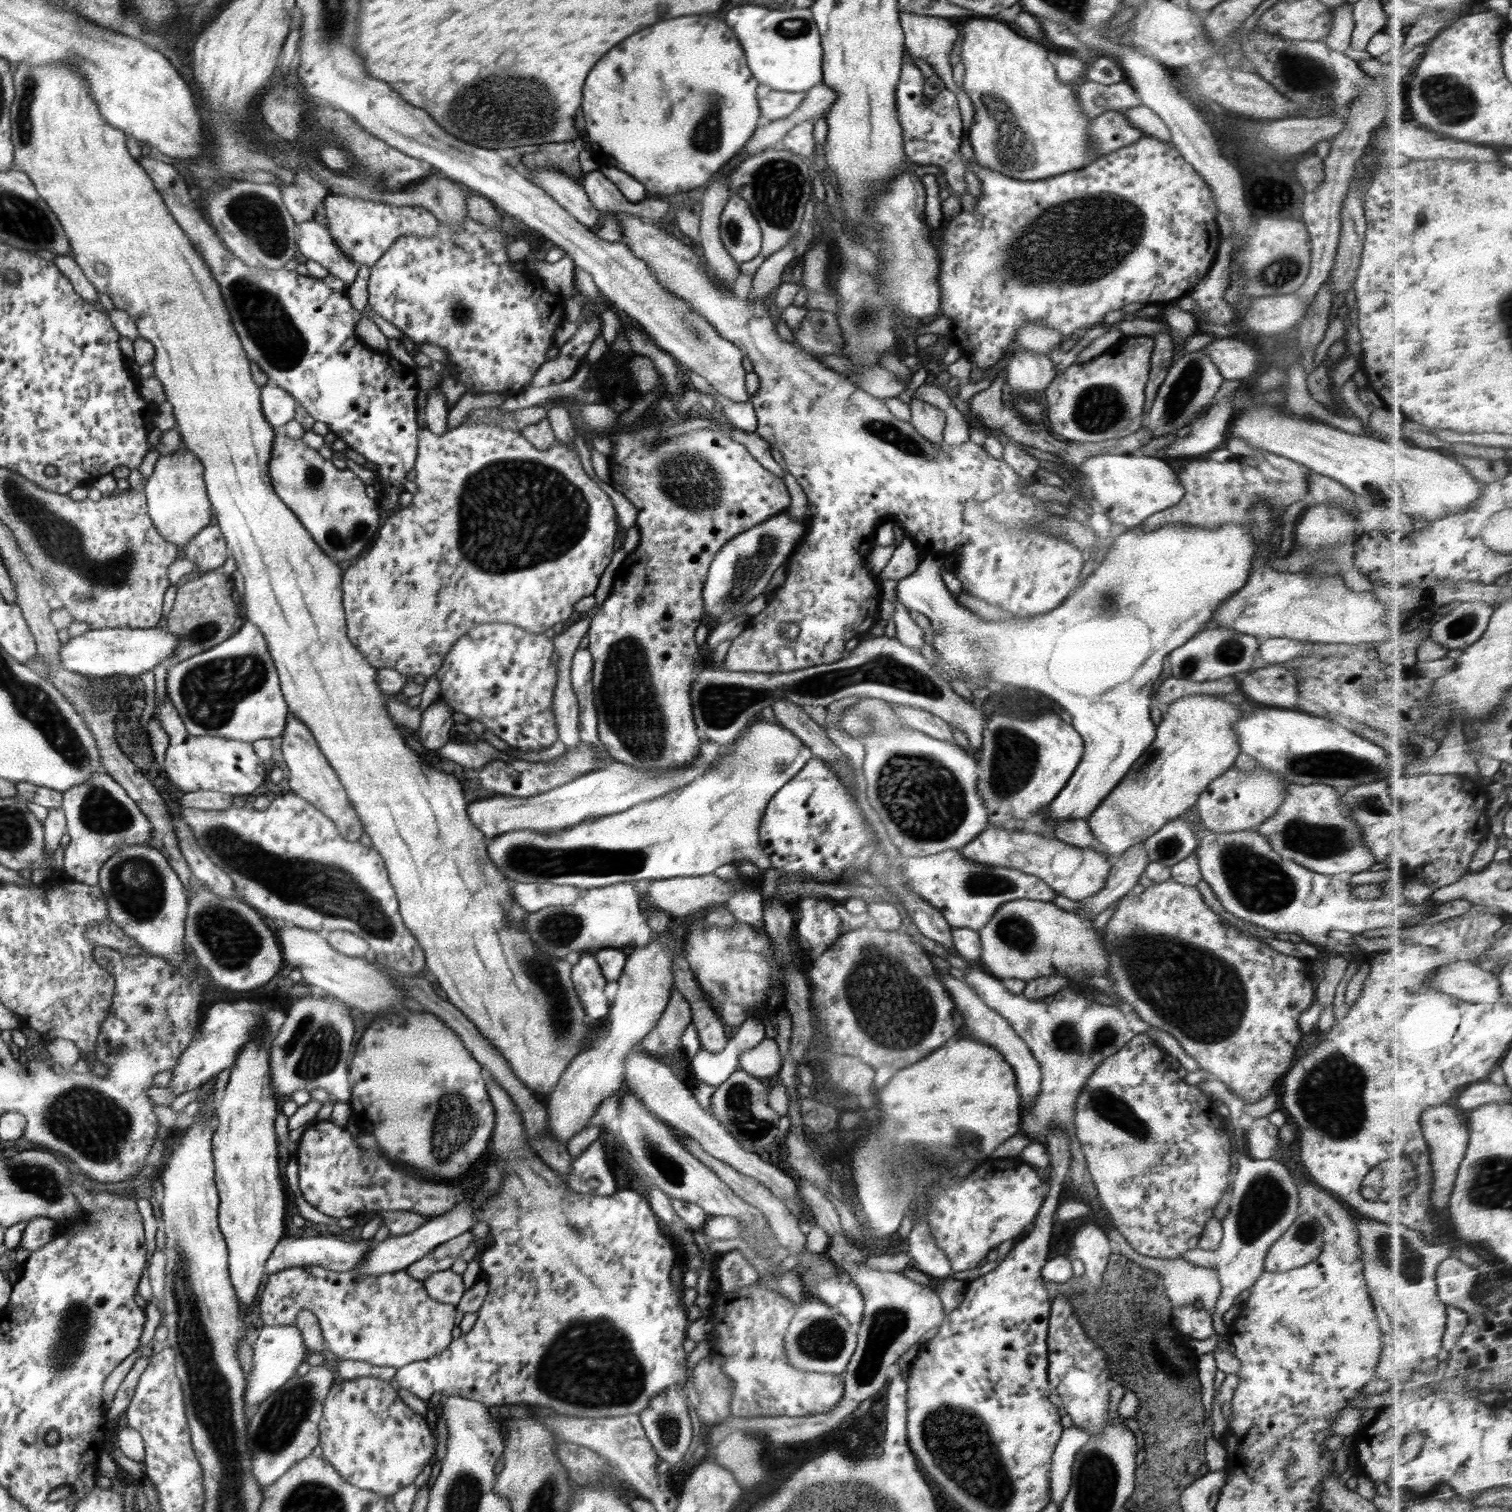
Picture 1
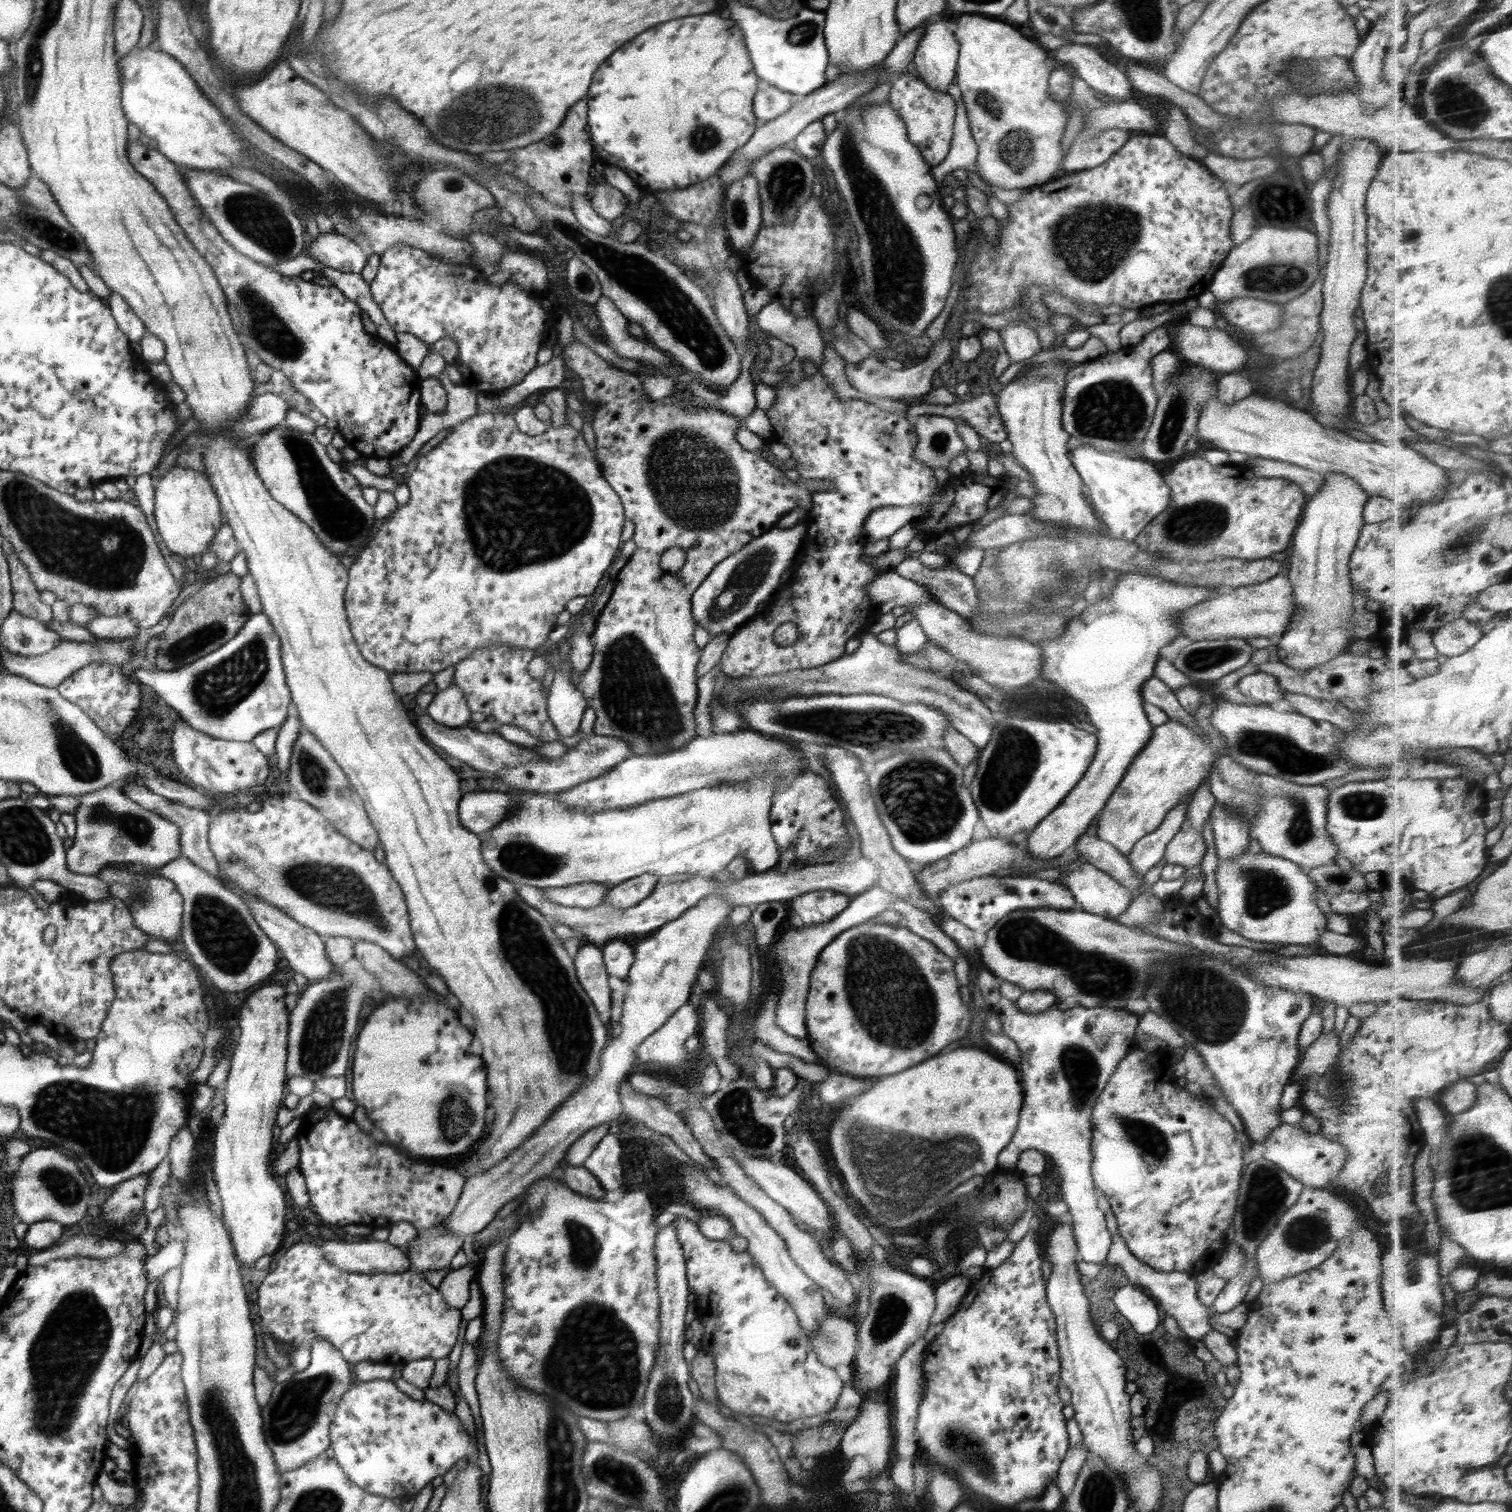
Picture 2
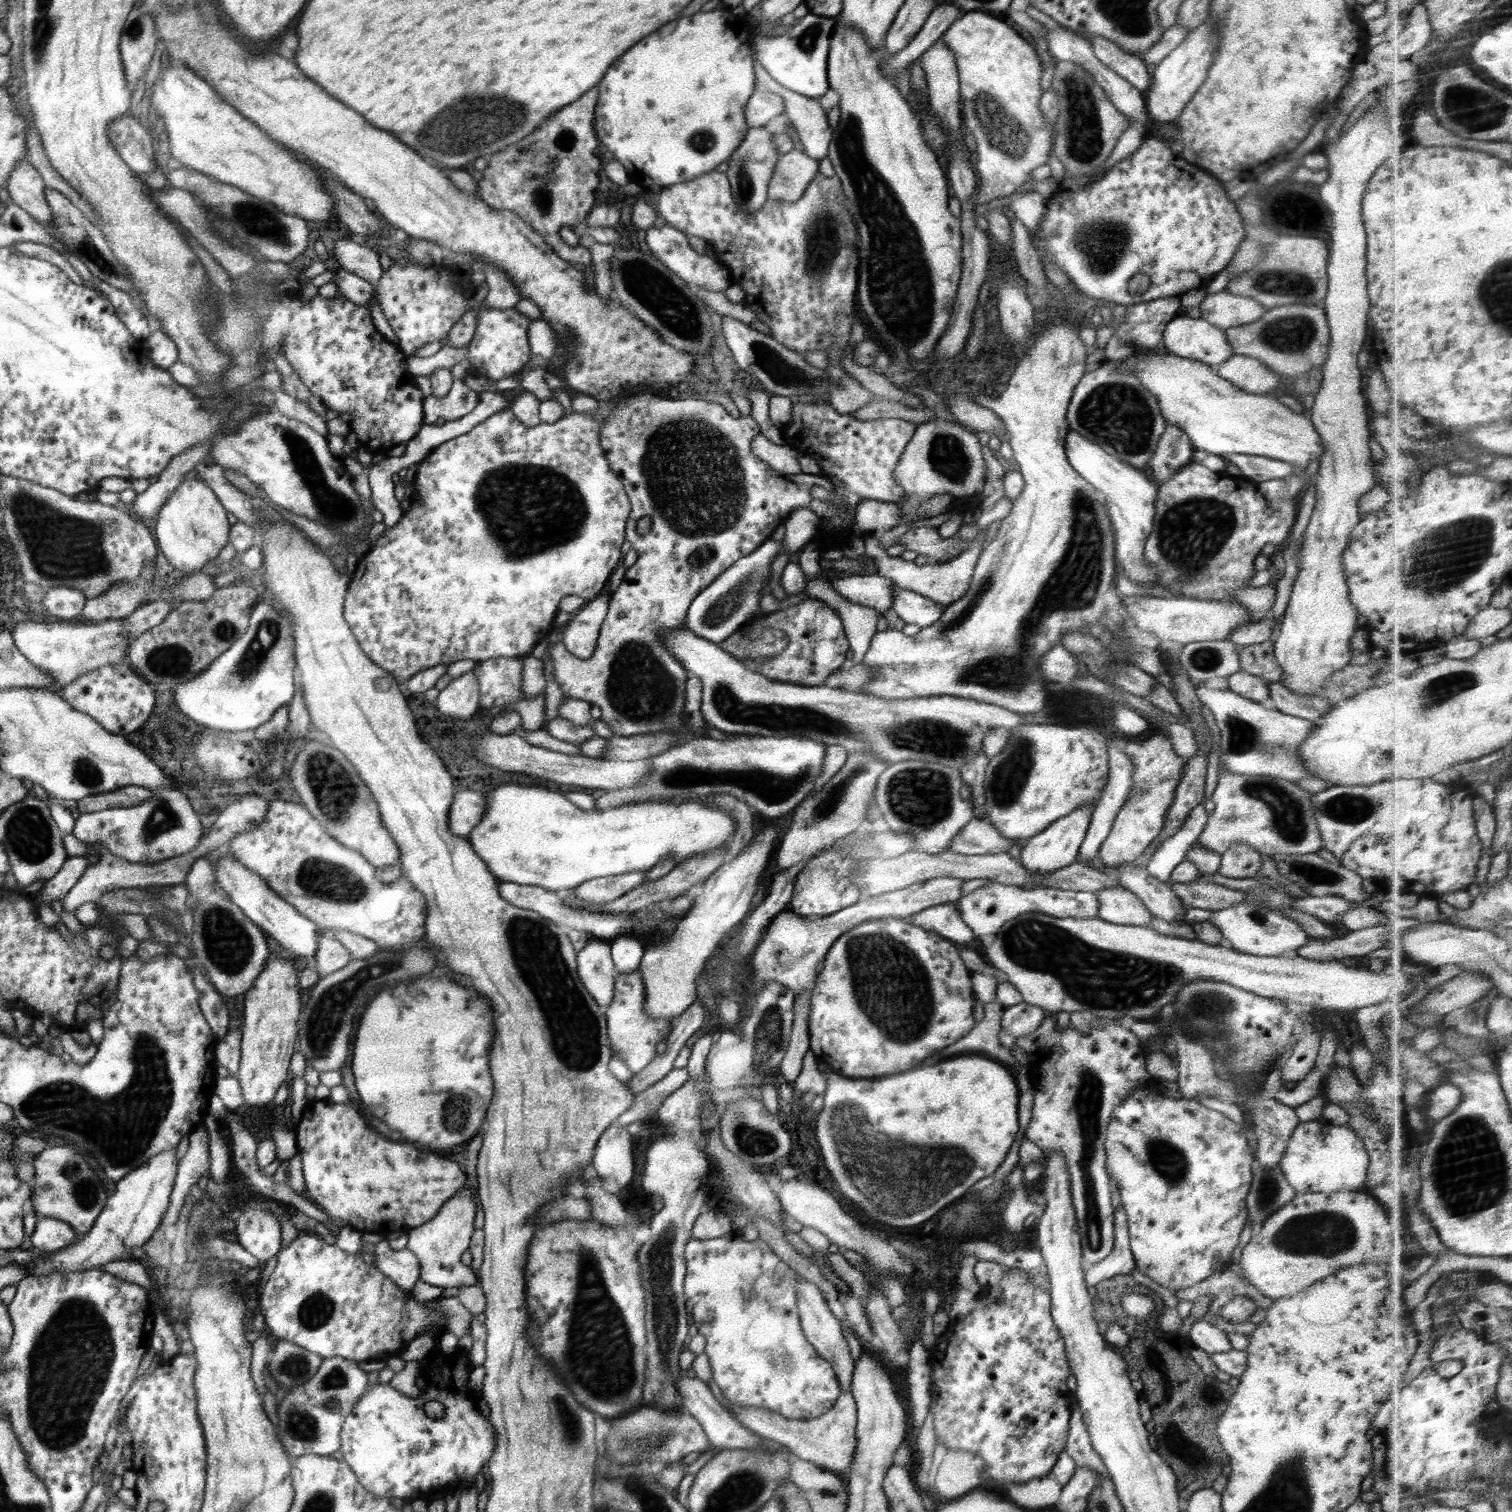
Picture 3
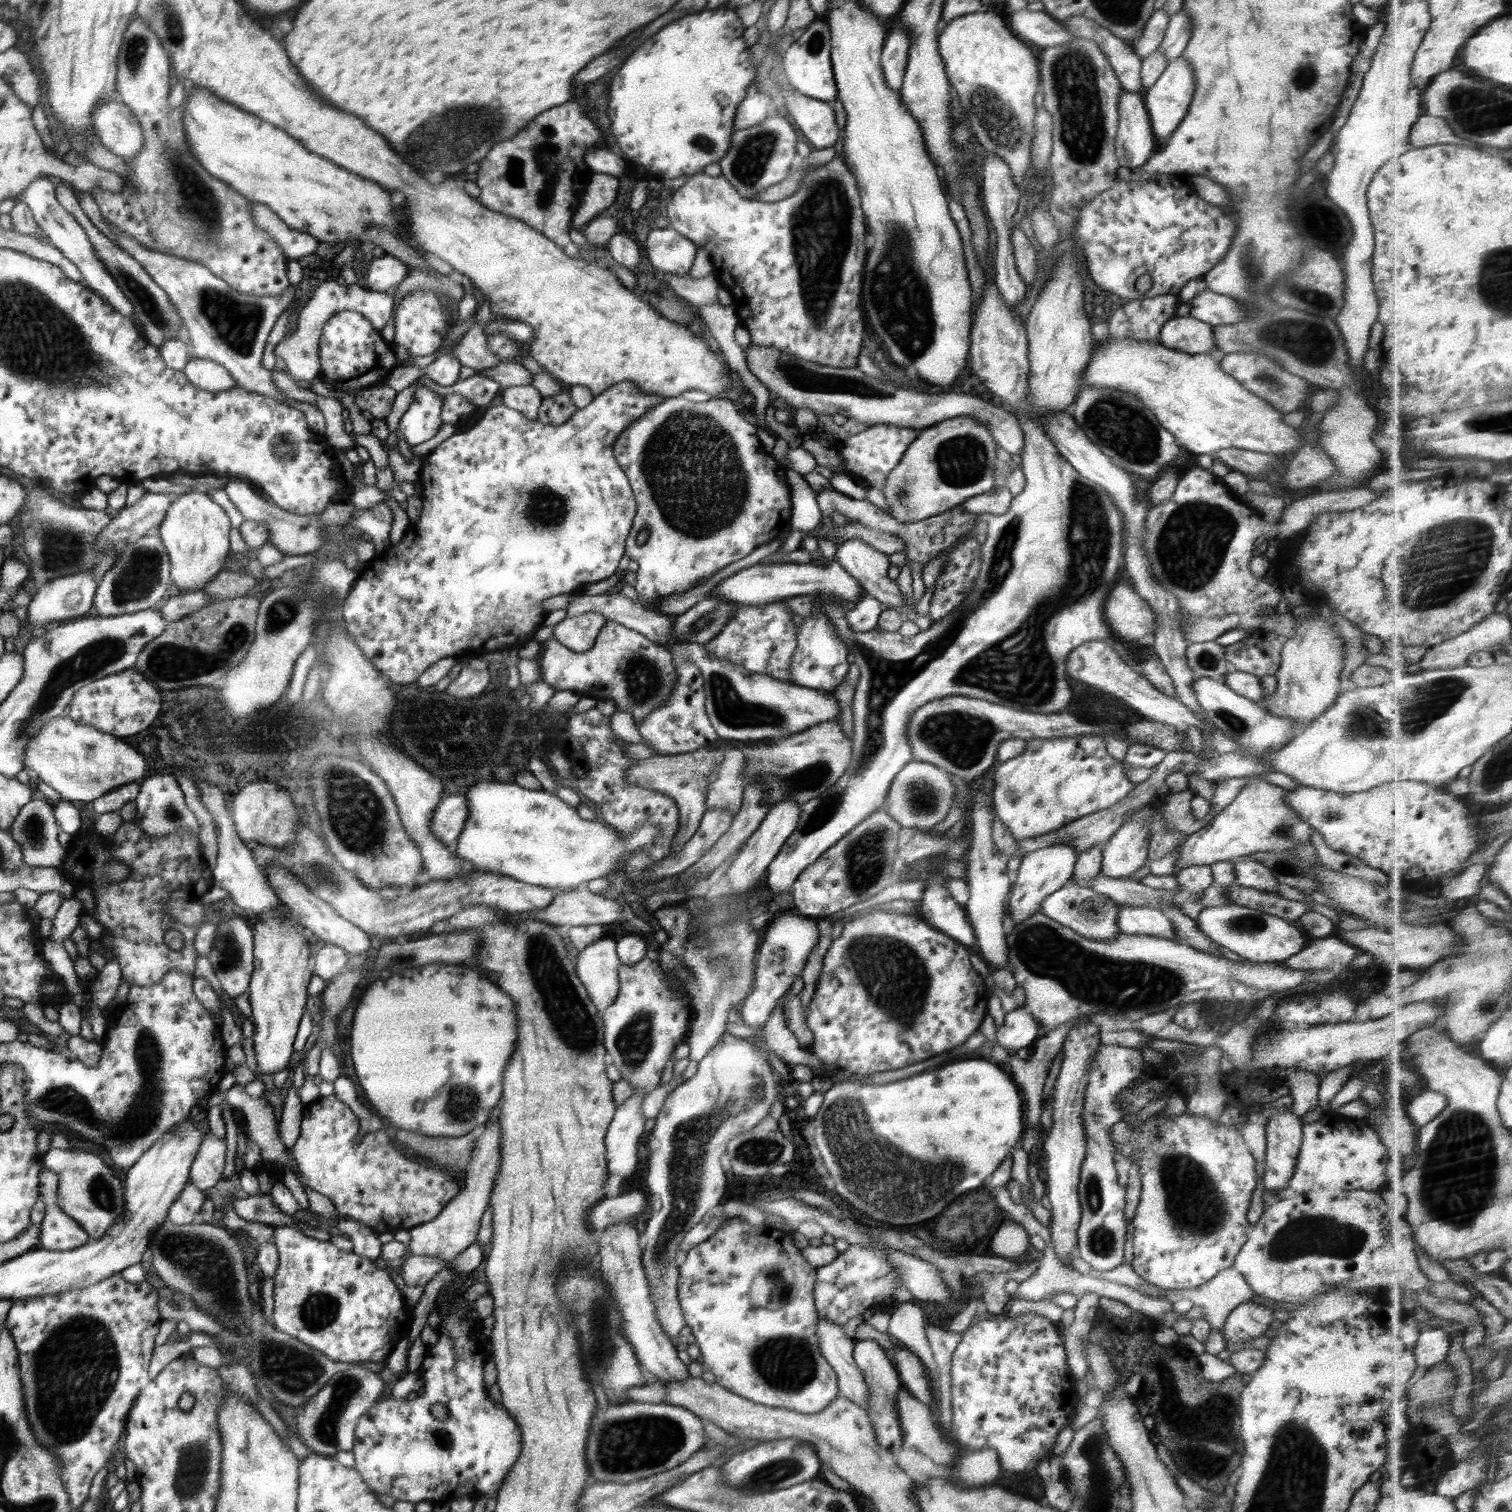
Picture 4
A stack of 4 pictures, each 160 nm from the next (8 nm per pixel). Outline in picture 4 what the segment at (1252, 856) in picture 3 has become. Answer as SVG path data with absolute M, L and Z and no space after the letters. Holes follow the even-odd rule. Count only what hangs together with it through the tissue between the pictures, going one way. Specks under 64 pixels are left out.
M1251 858L1233 862L1236 875L1235 884L1270 893L1277 892L1279 882L1272 876L1271 870L1268 870L1263 864Z

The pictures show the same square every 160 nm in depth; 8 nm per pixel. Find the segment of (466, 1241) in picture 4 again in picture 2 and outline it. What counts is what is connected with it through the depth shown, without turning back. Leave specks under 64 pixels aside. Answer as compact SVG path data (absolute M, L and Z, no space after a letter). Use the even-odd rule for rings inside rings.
M440 1225L420 1231L405 1248L410 1262L409 1271L421 1273L444 1267L450 1271L452 1258L463 1244L463 1237L449 1233Z

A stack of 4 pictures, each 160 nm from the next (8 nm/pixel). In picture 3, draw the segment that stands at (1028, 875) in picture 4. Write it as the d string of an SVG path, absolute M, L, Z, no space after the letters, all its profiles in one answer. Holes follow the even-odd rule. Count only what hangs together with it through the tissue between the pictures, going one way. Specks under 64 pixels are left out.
M1091 802L1079 806L1070 814L1052 822L1042 832L1029 838L1026 846L1021 848L1021 855L1018 858L1022 866L1030 872L1051 873L1078 861L1079 848L1088 830L1095 804L1096 802Z

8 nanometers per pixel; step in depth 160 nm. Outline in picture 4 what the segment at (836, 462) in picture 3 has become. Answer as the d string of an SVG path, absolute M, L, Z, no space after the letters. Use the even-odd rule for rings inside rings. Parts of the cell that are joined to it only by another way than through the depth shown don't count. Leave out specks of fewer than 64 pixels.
M876 424L848 438L844 445L832 443L837 447L845 464L847 472L854 480L866 488L883 490L888 473L900 462L908 446L916 440L917 431L914 428L892 426L891 424Z

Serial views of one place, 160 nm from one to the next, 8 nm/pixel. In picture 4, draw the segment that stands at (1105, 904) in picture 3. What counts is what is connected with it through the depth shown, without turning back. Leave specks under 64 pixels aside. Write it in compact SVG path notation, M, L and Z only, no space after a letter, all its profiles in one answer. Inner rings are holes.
M1119 906L1116 923L1124 934L1147 934L1175 940L1173 924L1160 909L1147 906Z

